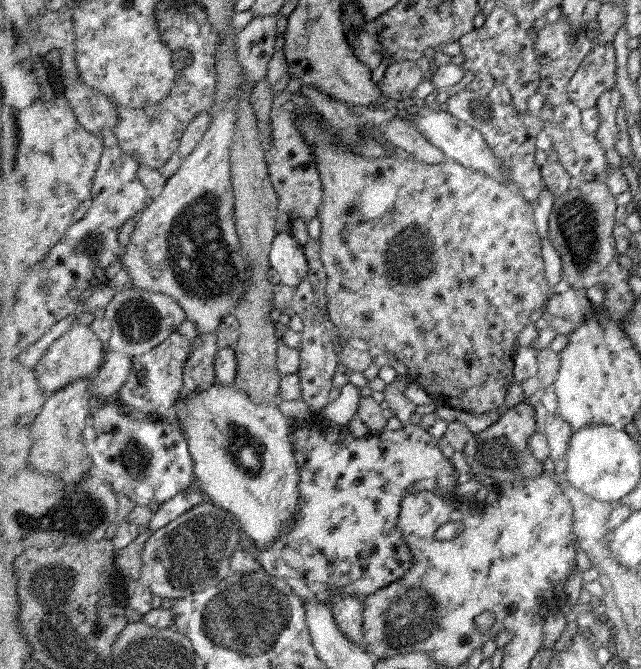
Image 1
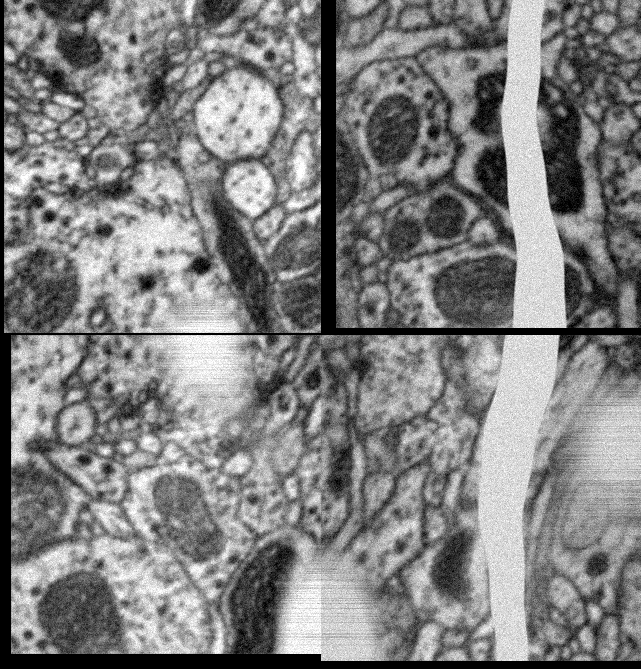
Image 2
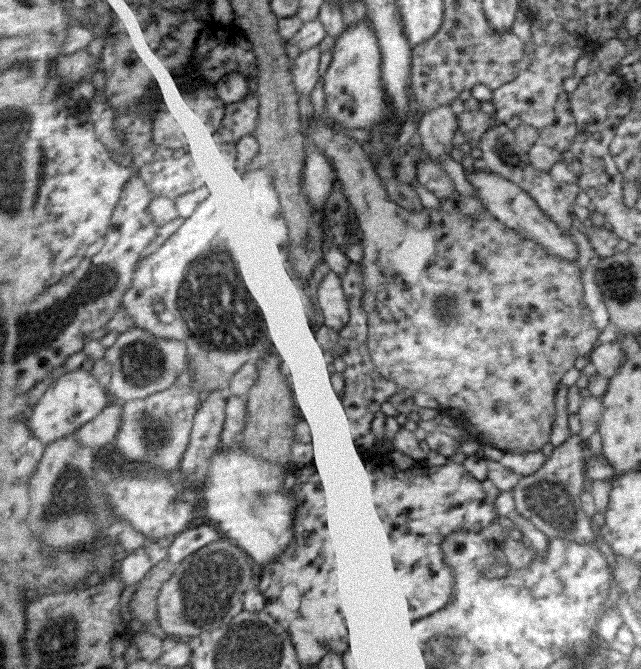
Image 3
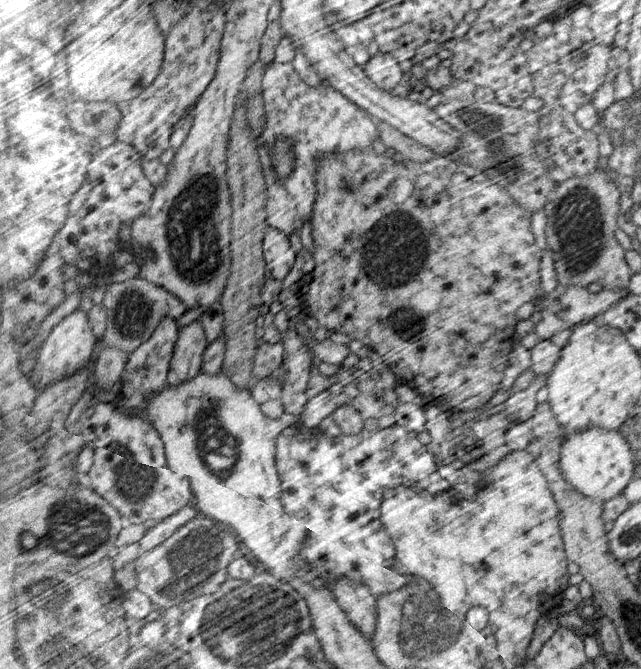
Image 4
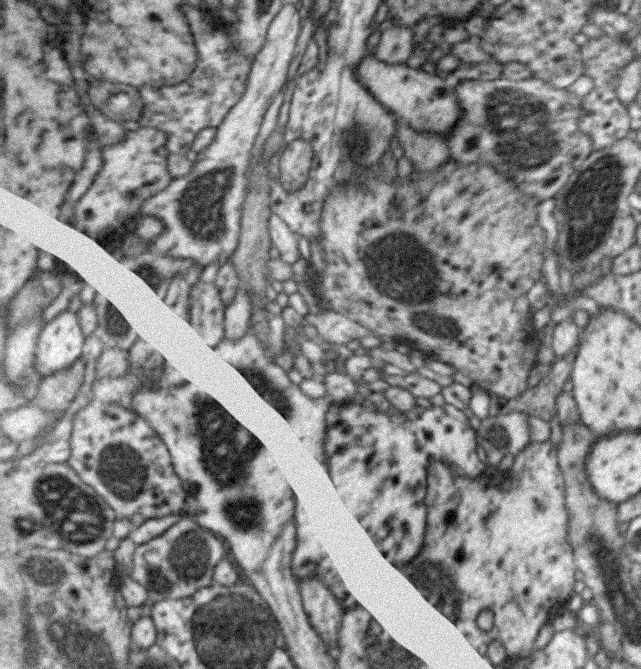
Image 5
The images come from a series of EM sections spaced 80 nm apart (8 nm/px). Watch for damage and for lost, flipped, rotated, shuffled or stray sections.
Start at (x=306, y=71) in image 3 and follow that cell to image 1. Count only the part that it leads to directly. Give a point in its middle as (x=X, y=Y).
(x=256, y=44)

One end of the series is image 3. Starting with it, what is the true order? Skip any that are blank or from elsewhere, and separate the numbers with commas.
3, 1, 4, 5, 2

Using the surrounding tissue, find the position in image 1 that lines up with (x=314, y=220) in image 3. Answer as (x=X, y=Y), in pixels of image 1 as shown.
(x=270, y=183)

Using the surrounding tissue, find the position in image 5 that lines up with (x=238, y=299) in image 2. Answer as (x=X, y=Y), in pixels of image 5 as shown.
(x=595, y=586)

